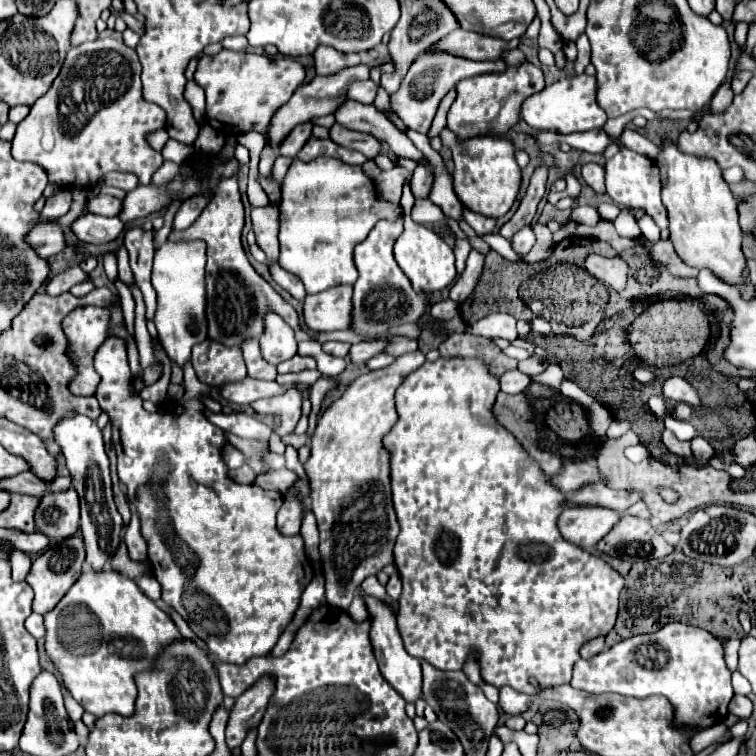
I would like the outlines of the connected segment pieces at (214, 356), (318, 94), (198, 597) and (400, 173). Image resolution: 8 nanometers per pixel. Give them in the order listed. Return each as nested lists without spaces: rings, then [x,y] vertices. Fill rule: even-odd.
[[[214,340],[196,344],[192,352],[192,366],[198,378],[212,387],[221,386],[224,380],[242,380],[246,376],[242,350],[216,344]]]
[[[378,58],[378,60],[370,62],[370,64],[364,62],[364,64],[358,64],[358,66],[352,66],[352,68],[344,68],[344,72],[340,72],[340,76],[330,76],[328,80],[324,80],[324,76],[316,76],[316,78],[314,78],[312,82],[308,82],[306,86],[302,84],[302,86],[294,92],[294,96],[276,110],[276,114],[272,116],[272,122],[270,122],[268,130],[266,130],[266,134],[264,134],[264,136],[268,138],[268,142],[270,142],[270,146],[274,148],[274,152],[278,152],[280,142],[292,132],[294,126],[304,124],[304,122],[310,122],[312,118],[318,118],[318,116],[334,114],[334,112],[344,104],[346,98],[342,98],[342,96],[346,94],[348,86],[350,86],[352,82],[356,82],[356,80],[368,80],[368,78],[370,78],[370,76],[368,76],[370,66],[380,66],[382,62],[384,62],[384,60]]]
[[[96,306],[76,308],[64,318],[62,328],[70,342],[68,356],[72,356],[78,366],[72,392],[96,392],[100,408],[110,416],[112,446],[118,454],[118,476],[126,484],[128,498],[136,504],[140,514],[142,534],[148,542],[148,560],[154,578],[162,586],[164,604],[172,606],[188,622],[190,630],[208,644],[210,652],[220,662],[244,664],[252,656],[270,654],[280,634],[290,624],[304,588],[314,576],[302,536],[284,536],[276,526],[276,514],[284,504],[284,496],[280,492],[266,492],[256,484],[236,484],[228,478],[228,468],[220,456],[224,432],[204,418],[204,404],[200,400],[184,402],[186,412],[180,418],[172,416],[176,408],[174,402],[168,402],[166,408],[160,408],[156,414],[142,408],[138,394],[130,390],[126,340],[106,340],[108,312]]]
[[[392,168],[388,172],[380,172],[374,182],[376,182],[376,194],[380,196],[380,200],[390,200],[390,202],[398,202],[400,194],[402,194],[402,184],[412,176],[412,172],[408,172],[406,168]]]

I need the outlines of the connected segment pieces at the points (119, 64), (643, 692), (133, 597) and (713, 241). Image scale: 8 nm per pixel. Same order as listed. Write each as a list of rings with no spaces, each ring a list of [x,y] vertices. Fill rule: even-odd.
[[[98,38],[92,45],[78,44],[72,47],[64,60],[64,66],[50,86],[50,90],[36,100],[36,104],[30,108],[30,114],[18,124],[16,136],[12,140],[12,156],[20,162],[32,162],[46,170],[48,182],[58,184],[62,188],[94,188],[98,180],[112,172],[132,172],[140,178],[140,184],[148,184],[152,180],[152,174],[162,166],[162,154],[150,148],[146,136],[156,132],[158,128],[166,126],[166,112],[142,98],[142,82],[140,82],[140,60],[134,48],[128,48],[122,40],[114,38]],[[99,52],[100,60],[78,60],[80,54]]]
[[[670,622],[654,634],[632,636],[588,660],[580,658],[574,664],[574,676],[570,684],[588,694],[616,692],[616,694],[634,696],[634,698],[660,694],[674,704],[678,726],[688,724],[688,726],[700,726],[700,728],[710,728],[723,721],[734,696],[733,687],[730,684],[730,670],[724,664],[722,644],[716,642],[716,638],[710,632],[684,622]],[[658,650],[666,656],[662,666],[654,664],[654,668],[652,666],[648,668],[638,662],[640,654],[644,658],[656,660]]]
[[[114,570],[104,572],[82,572],[78,582],[68,590],[68,594],[44,614],[46,626],[46,652],[56,664],[62,684],[70,690],[72,698],[90,714],[120,714],[132,716],[136,702],[134,676],[138,672],[148,672],[156,666],[156,656],[160,656],[170,644],[182,638],[176,624],[156,602],[146,598],[134,580],[120,576]]]
[[[670,136],[662,138],[660,152],[654,160],[662,174],[662,204],[668,210],[670,218],[670,240],[674,242],[674,248],[678,256],[696,268],[712,268],[712,272],[718,272],[722,280],[728,280],[732,284],[742,282],[742,270],[746,266],[744,254],[742,254],[742,230],[738,224],[738,202],[734,200],[726,180],[722,178],[722,170],[712,158],[702,158],[696,154],[686,154],[678,150],[676,142]]]

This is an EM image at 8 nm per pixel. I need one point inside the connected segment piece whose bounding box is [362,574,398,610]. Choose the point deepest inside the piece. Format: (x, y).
(371, 586)

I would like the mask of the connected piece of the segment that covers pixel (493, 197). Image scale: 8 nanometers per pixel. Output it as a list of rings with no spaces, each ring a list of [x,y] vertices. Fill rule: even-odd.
[[[442,129],[439,137],[443,146],[452,152],[454,190],[460,202],[472,212],[480,212],[484,216],[492,216],[492,218],[504,216],[512,208],[522,180],[520,166],[516,164],[516,158],[514,158],[514,152],[516,152],[514,142],[510,138],[492,138],[492,136],[460,142],[450,129]]]

